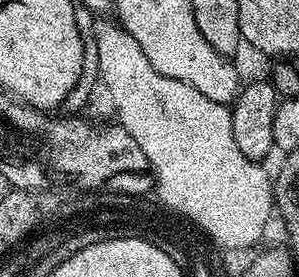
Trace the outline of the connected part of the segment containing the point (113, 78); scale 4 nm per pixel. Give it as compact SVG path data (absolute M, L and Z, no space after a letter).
M98 18L94 21L94 37L96 38L96 54L100 54L100 66L98 67L98 75L100 77L101 87L106 87L106 92L110 95L110 100L114 103L114 108L118 111L116 117L117 123L124 129L128 130L128 134L132 134L132 138L136 138L136 143L140 146L140 150L144 150L144 154L150 163L149 171L154 172L154 178L159 182L159 187L168 187L172 201L174 201L175 209L181 209L182 212L190 213L193 217L190 222L195 229L201 224L205 224L206 228L213 233L217 240L221 240L222 244L238 245L253 243L257 245L260 238L266 232L266 223L270 220L270 211L273 213L276 208L274 198L274 185L272 176L262 169L263 165L259 161L252 158L244 158L240 146L236 146L236 138L232 138L232 118L230 117L230 108L220 102L212 102L206 98L200 90L192 90L192 86L188 86L184 82L176 82L176 78L168 78L164 74L160 74L152 66L152 62L148 62L148 57L144 55L144 50L140 50L140 42L136 42L136 38L132 38L132 34L128 34L128 30L123 28L121 24L110 18Z

